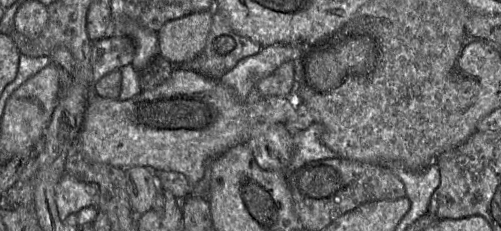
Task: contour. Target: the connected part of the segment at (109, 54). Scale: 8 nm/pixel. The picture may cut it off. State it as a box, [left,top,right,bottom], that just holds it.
[90,35,135,84]

